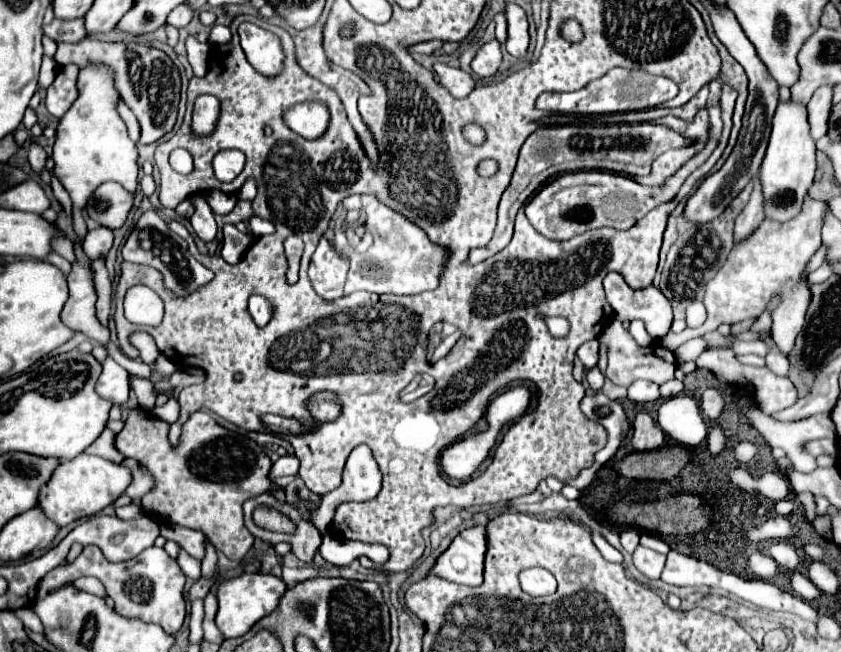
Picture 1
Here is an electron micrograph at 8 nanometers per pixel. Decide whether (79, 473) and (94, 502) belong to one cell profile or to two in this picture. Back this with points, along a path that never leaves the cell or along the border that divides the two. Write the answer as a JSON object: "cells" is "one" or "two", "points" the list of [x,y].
{"cells":"one","points":[[85,488]]}

